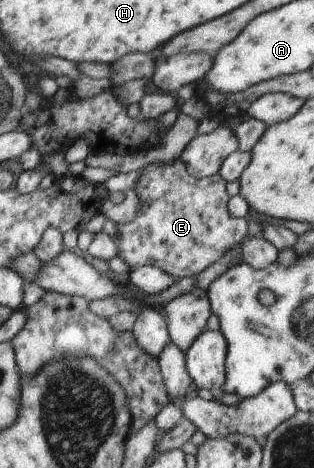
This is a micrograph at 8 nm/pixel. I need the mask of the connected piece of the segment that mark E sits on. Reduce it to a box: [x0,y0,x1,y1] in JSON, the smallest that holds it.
[114,158,248,277]

